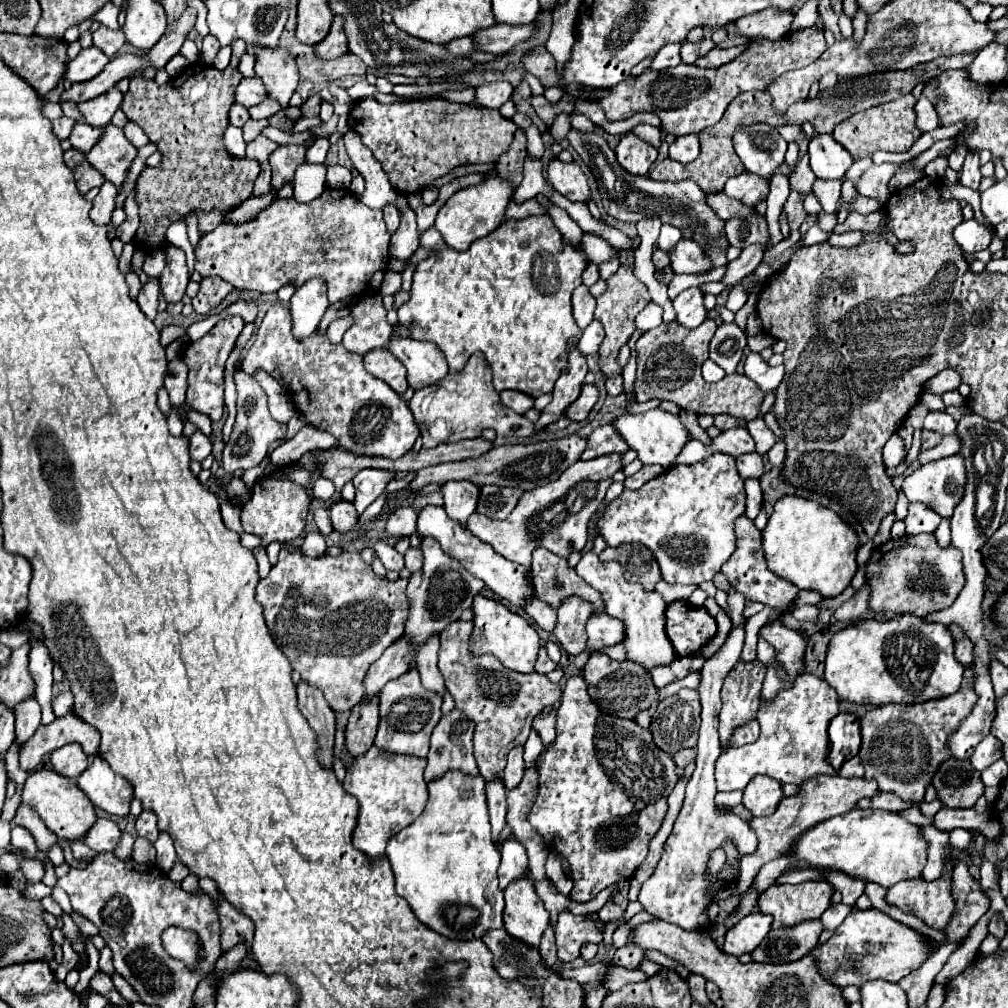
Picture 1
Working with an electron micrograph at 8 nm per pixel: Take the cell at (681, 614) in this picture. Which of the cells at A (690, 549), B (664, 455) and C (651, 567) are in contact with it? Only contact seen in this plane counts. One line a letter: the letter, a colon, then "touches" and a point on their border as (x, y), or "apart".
A: apart
B: apart
C: apart

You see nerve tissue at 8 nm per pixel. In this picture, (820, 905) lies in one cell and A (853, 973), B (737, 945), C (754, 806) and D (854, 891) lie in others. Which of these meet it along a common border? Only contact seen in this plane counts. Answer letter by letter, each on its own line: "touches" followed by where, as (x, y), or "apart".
A: apart
B: touches (769, 915)
C: apart
D: touches (830, 884)

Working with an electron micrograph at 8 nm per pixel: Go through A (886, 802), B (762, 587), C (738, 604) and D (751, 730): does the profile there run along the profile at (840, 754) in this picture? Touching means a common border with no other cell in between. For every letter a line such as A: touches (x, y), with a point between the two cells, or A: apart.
A: apart
B: apart
C: apart
D: apart

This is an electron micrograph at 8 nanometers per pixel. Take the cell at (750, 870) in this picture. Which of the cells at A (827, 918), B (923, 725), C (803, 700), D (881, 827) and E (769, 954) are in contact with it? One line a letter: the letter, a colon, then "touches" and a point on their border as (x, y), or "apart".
A: apart
B: touches (876, 781)
C: touches (817, 775)
D: touches (816, 824)
E: apart

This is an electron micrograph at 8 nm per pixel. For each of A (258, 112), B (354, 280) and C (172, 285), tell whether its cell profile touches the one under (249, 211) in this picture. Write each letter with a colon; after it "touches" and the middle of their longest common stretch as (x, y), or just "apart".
A: apart
B: touches (255, 216)
C: apart

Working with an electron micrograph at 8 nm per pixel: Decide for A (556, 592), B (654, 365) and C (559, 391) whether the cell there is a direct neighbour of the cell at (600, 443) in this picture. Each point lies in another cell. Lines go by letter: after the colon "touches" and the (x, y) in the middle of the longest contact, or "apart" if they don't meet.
A: apart
B: apart
C: apart

